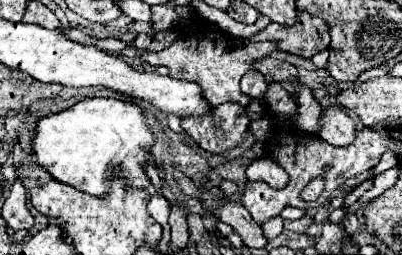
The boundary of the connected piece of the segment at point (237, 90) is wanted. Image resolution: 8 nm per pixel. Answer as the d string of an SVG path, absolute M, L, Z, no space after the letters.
M199 16L189 18L189 26L179 30L177 40L161 50L161 52L143 52L141 60L151 64L151 66L167 66L169 76L177 80L187 80L187 82L197 82L201 86L201 94L209 98L211 106L223 104L223 102L235 102L241 106L247 106L253 98L245 96L241 92L241 78L245 72L255 70L255 62L271 56L277 50L275 42L263 42L263 44L247 44L247 46L235 46L231 44L231 38L207 26L205 22L199 22Z

